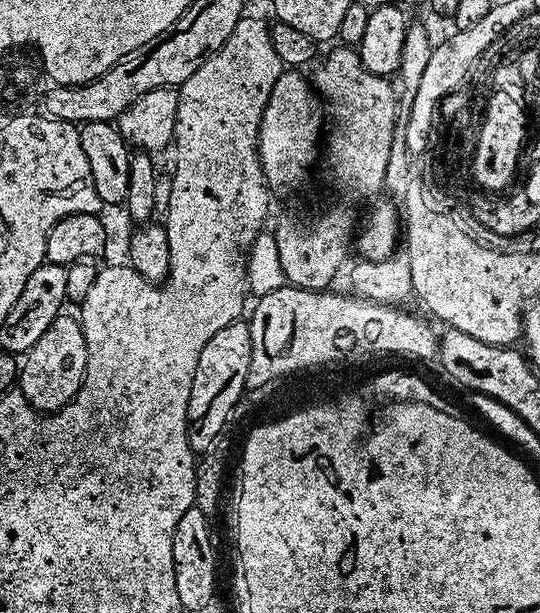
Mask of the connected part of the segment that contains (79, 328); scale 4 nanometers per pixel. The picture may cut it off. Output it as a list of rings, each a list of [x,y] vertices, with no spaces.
[[[61,315],[46,327],[46,331],[38,338],[38,343],[23,354],[22,364],[18,369],[18,392],[39,413],[57,413],[66,407],[78,395],[84,385],[88,348],[86,335],[79,316],[67,317]]]

